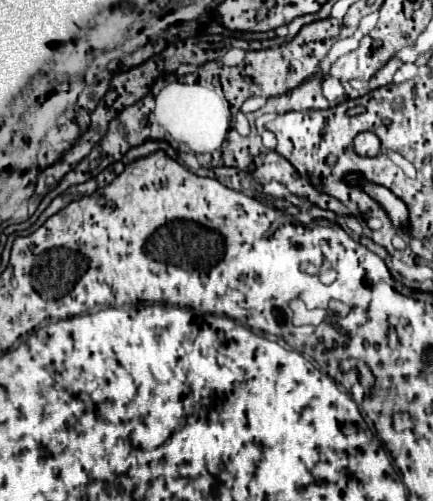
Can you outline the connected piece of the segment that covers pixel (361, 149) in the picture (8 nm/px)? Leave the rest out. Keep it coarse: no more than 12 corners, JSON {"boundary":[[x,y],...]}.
{"boundary":[[372,132],[354,138],[354,150],[360,156],[376,156],[380,140]]}

